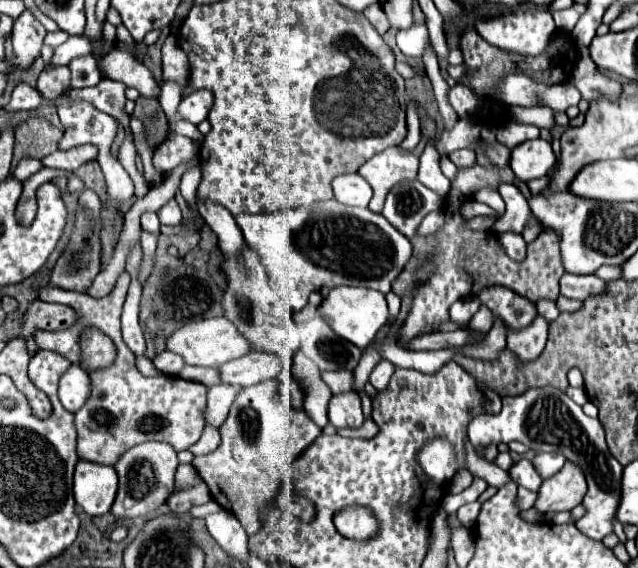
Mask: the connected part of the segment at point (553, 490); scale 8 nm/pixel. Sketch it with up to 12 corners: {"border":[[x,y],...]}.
{"border":[[567,461],[537,491],[539,513],[571,511],[587,493],[585,473]]}

